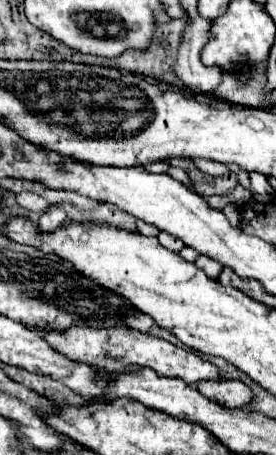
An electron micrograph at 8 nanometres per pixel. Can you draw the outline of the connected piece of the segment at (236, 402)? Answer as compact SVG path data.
M239 379L201 381L197 385L197 389L201 391L201 395L205 395L207 399L211 399L227 409L245 409L253 401L253 391Z

